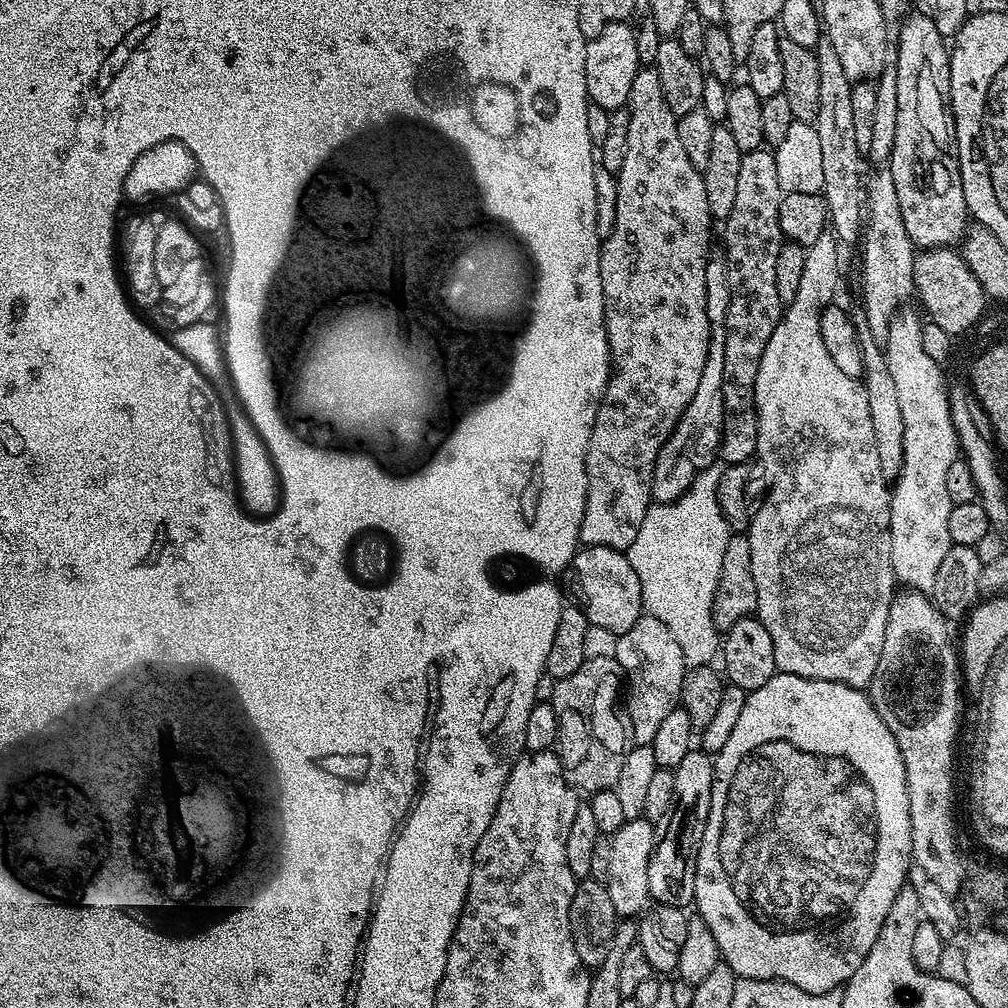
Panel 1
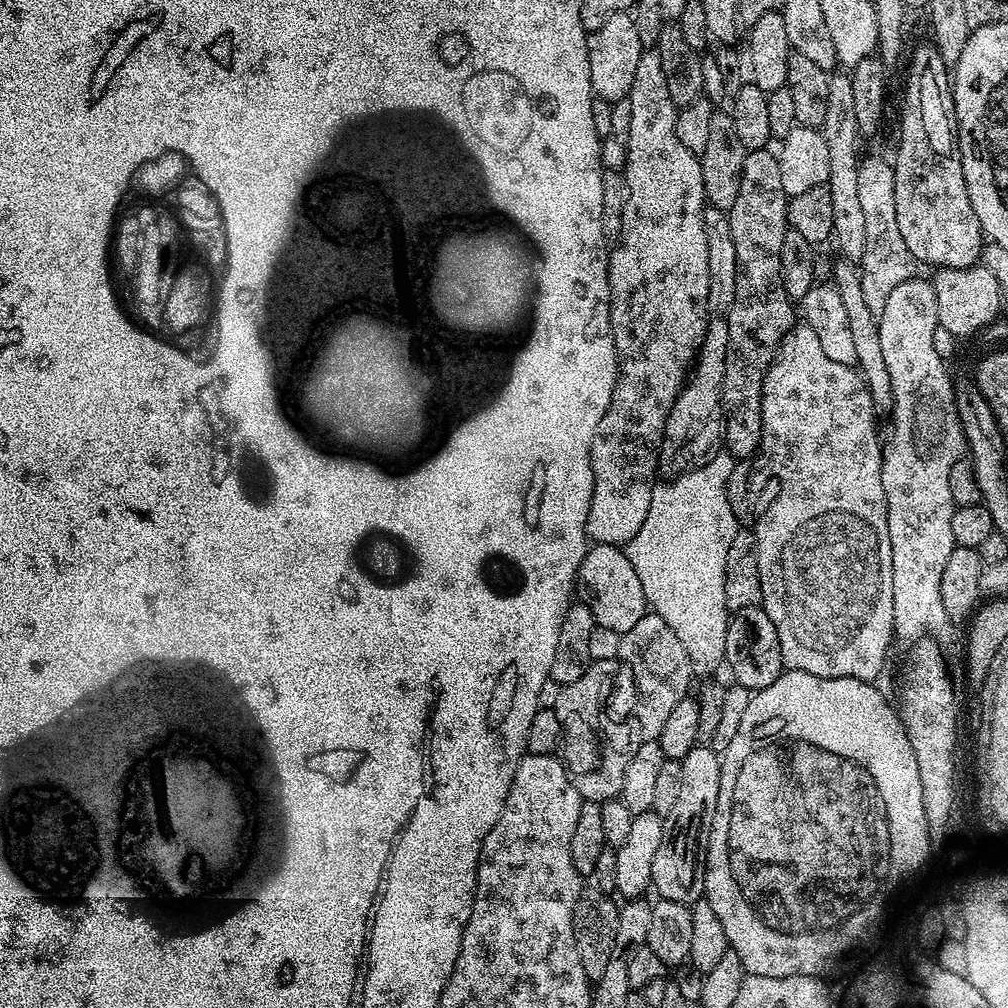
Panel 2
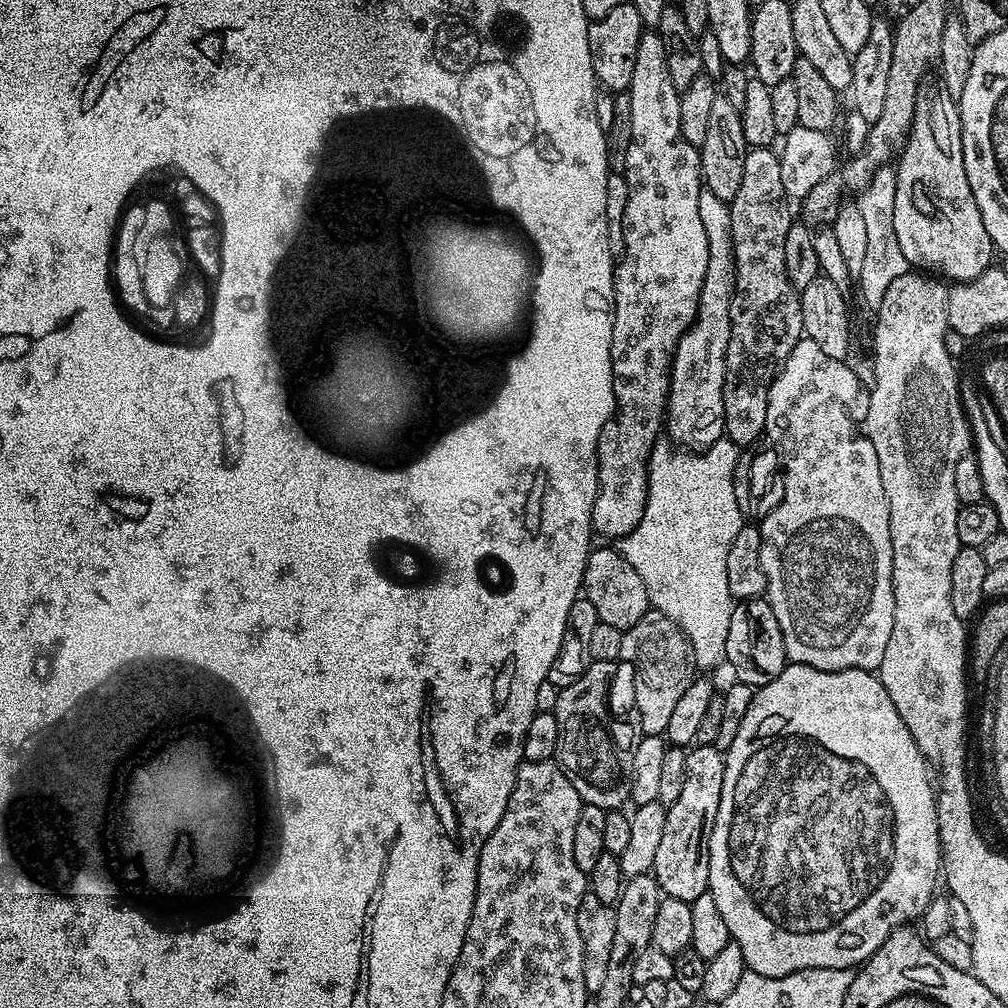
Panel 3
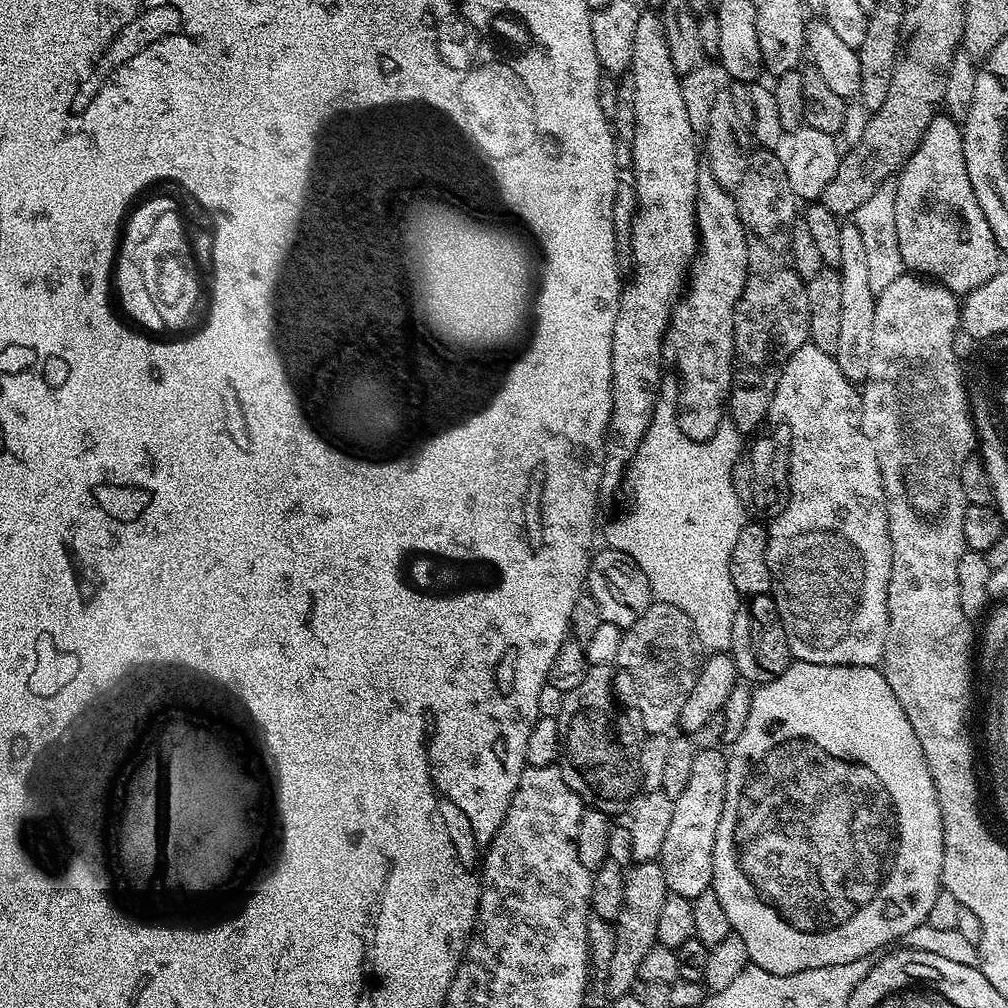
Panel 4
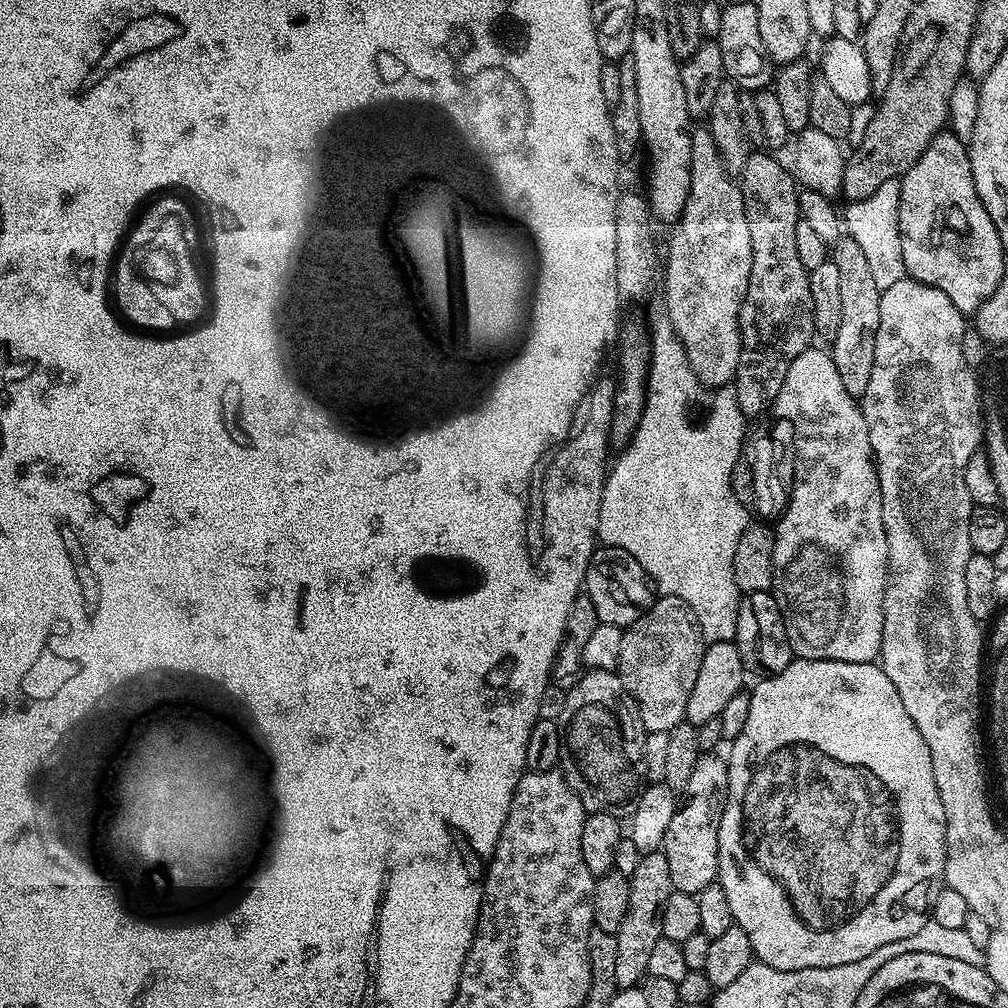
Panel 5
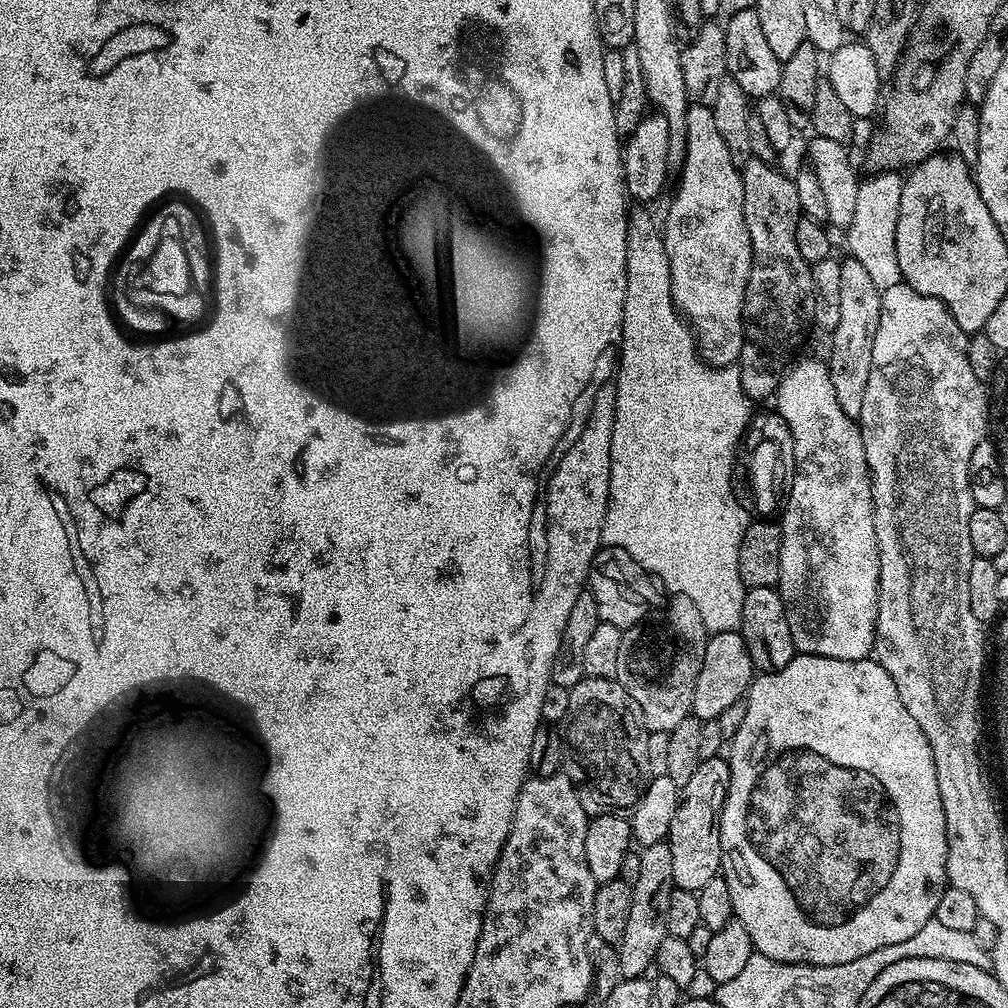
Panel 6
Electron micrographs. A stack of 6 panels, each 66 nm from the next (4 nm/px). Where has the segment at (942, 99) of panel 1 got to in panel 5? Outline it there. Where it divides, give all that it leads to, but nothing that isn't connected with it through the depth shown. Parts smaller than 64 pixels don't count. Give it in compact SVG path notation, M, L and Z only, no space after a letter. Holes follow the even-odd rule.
M952 131L939 132L900 180L898 222L905 273L942 290L960 312L975 314L1002 282L1006 274L1002 238L978 198L968 144Z

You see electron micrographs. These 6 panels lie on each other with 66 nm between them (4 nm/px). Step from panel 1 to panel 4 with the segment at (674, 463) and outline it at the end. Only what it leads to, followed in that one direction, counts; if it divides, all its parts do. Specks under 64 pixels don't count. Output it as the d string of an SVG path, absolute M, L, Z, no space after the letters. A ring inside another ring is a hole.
M701 170L698 174L698 186L696 187L696 232L700 236L700 246L696 250L696 257L692 260L692 266L683 289L680 301L676 303L676 309L672 312L672 320L668 323L667 343L670 345L670 352L676 355L676 368L680 371L678 379L678 399L676 401L676 413L678 414L678 426L692 440L708 440L712 433L718 430L720 424L726 420L726 401L728 391L732 388L732 366L736 359L734 350L734 306L738 298L742 298L742 290L746 286L746 274L748 273L748 247L746 246L746 234L742 230L742 222L738 218L738 206L736 197L729 189L724 188L717 182L711 171Z

